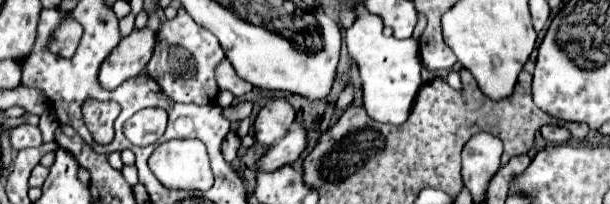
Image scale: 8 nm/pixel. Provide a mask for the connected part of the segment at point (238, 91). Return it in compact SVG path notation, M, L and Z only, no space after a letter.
M227 58L219 64L219 68L215 70L215 78L217 78L217 84L219 84L219 90L229 90L233 92L233 96L245 96L247 92L251 92L253 84L241 80L235 72L235 68L231 66L231 62L227 62Z

